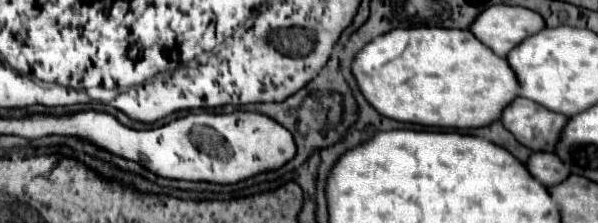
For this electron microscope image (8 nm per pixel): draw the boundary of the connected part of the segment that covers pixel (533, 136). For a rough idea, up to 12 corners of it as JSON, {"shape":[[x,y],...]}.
{"shape":[[514,98],[500,122],[530,150],[554,150],[566,116]]}

